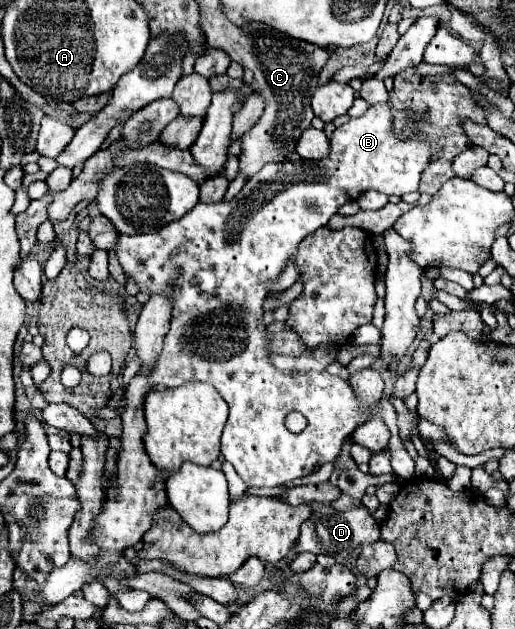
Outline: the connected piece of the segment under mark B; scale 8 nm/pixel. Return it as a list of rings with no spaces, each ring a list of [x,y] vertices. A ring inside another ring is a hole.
[[[381,103],[371,107],[363,117],[351,119],[349,123],[335,129],[331,137],[331,153],[321,161],[285,161],[269,163],[255,177],[251,177],[239,195],[225,203],[199,203],[185,217],[165,225],[157,233],[145,235],[119,235],[111,253],[115,253],[123,271],[137,283],[139,289],[167,293],[173,297],[171,327],[165,337],[157,367],[149,375],[153,385],[163,383],[165,387],[181,387],[189,381],[211,383],[225,403],[229,405],[228,420],[221,436],[221,454],[235,467],[247,487],[277,487],[293,479],[311,475],[317,467],[335,461],[345,439],[365,423],[371,415],[379,415],[389,431],[389,449],[393,453],[393,473],[411,479],[415,463],[405,451],[397,435],[397,415],[389,401],[379,401],[375,407],[365,411],[355,399],[353,389],[341,377],[333,377],[327,371],[311,371],[291,375],[275,369],[269,363],[267,329],[263,325],[263,301],[267,299],[267,287],[277,281],[279,273],[287,267],[289,259],[297,253],[297,245],[303,237],[327,225],[337,209],[359,197],[369,189],[377,189],[385,195],[403,195],[417,191],[419,177],[429,163],[429,145],[421,137],[399,141],[391,129],[389,105]],[[307,201],[317,207],[307,207]],[[291,411],[299,411],[307,417],[307,427],[301,433],[291,433],[285,427],[285,417]]]

